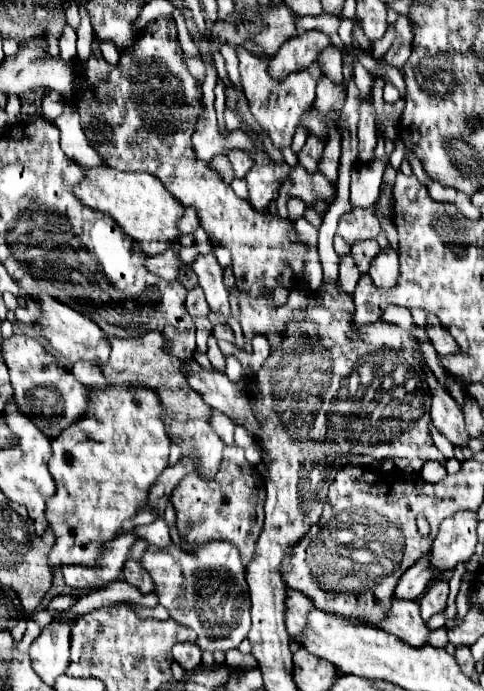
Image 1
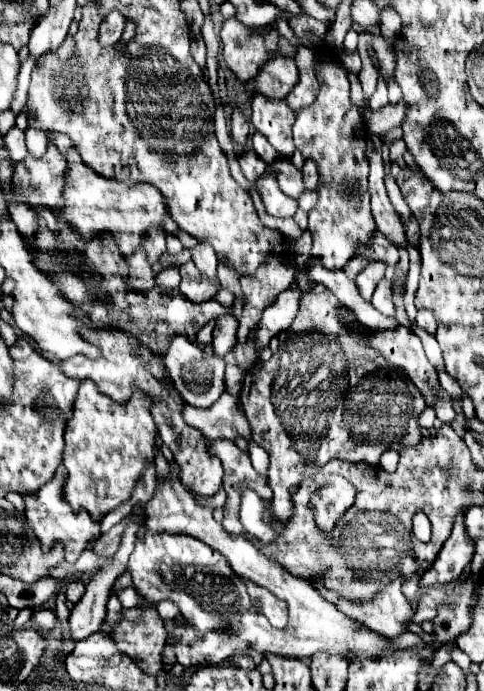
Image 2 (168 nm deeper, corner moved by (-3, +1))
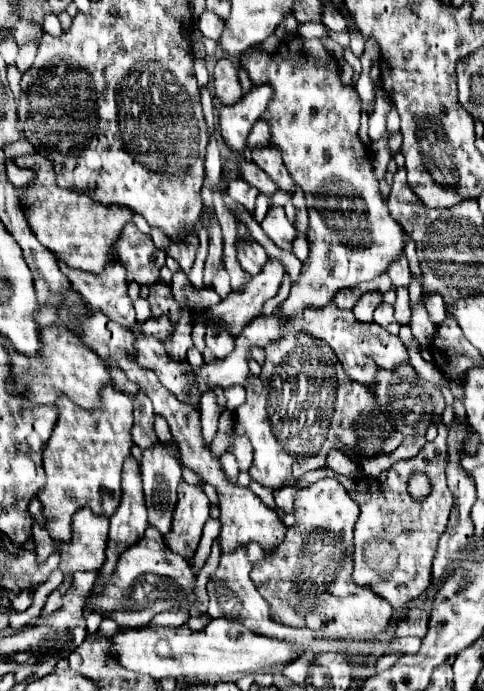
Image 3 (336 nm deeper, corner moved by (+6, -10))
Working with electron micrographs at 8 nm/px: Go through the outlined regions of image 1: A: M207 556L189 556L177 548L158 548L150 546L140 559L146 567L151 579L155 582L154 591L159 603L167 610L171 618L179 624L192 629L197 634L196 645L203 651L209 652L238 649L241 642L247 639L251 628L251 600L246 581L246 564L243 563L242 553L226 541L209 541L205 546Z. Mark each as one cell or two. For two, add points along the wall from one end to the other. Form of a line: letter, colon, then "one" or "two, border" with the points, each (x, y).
A: one

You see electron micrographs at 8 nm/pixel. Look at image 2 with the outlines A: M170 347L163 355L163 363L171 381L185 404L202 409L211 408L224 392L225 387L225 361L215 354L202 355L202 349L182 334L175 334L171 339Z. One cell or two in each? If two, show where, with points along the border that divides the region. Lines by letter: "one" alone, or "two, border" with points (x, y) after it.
A: one

